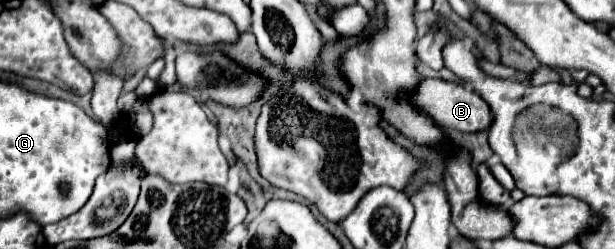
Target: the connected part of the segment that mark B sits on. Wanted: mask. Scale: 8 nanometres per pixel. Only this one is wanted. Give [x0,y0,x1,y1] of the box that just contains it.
[412,78,492,134]

